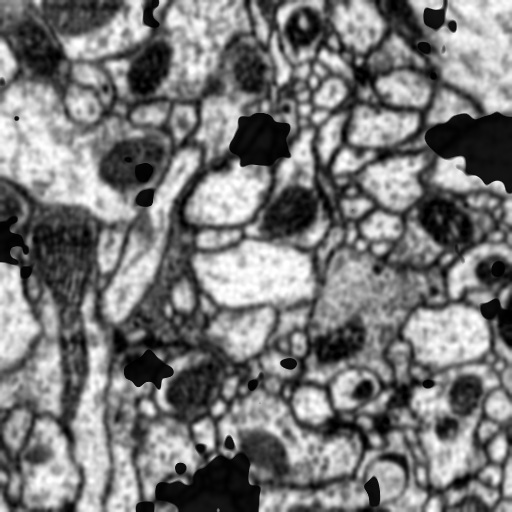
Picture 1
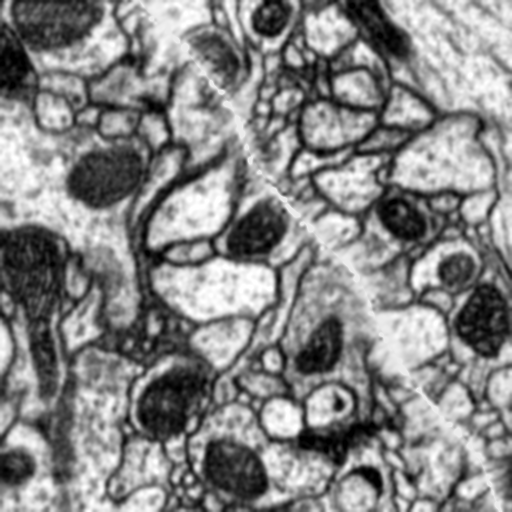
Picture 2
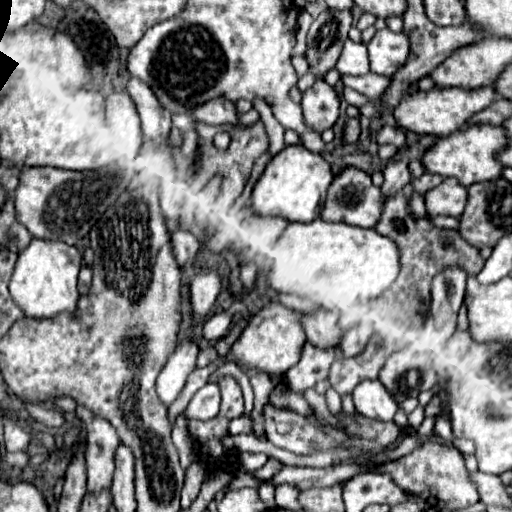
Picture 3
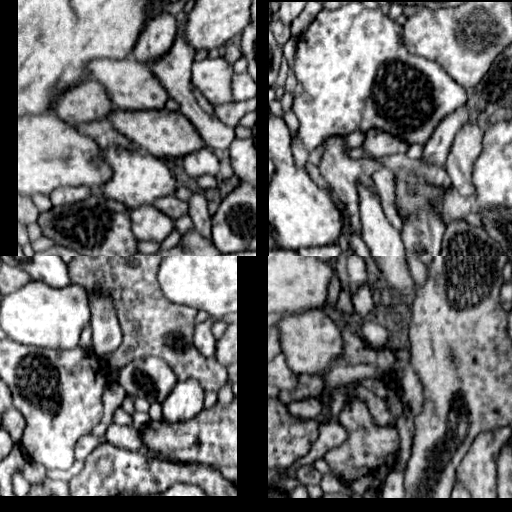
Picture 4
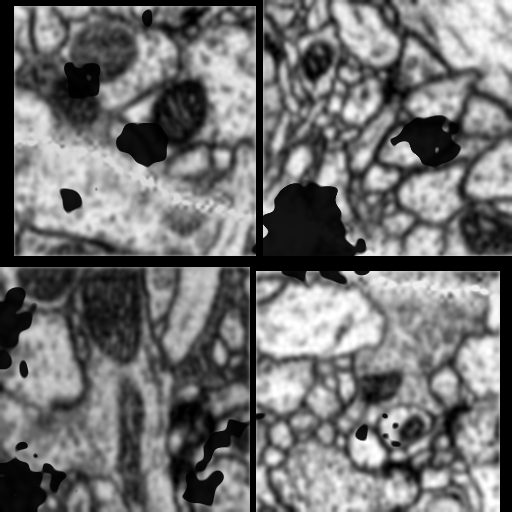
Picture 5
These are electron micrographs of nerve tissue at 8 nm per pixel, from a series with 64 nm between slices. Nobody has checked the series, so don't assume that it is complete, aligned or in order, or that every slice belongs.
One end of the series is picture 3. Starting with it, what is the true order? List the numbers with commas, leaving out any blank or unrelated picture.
3, 4, 5, 1, 2

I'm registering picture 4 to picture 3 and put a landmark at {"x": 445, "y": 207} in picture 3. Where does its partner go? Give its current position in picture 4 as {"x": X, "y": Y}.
{"x": 145, "y": 230}

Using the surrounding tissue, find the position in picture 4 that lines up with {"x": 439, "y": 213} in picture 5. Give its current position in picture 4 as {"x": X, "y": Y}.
{"x": 141, "y": 200}

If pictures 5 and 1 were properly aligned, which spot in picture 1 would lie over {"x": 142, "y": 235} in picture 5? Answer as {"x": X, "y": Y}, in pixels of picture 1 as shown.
{"x": 80, "y": 182}

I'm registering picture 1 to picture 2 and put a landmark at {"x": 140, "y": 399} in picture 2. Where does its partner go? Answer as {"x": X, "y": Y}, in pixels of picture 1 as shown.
{"x": 169, "y": 384}

